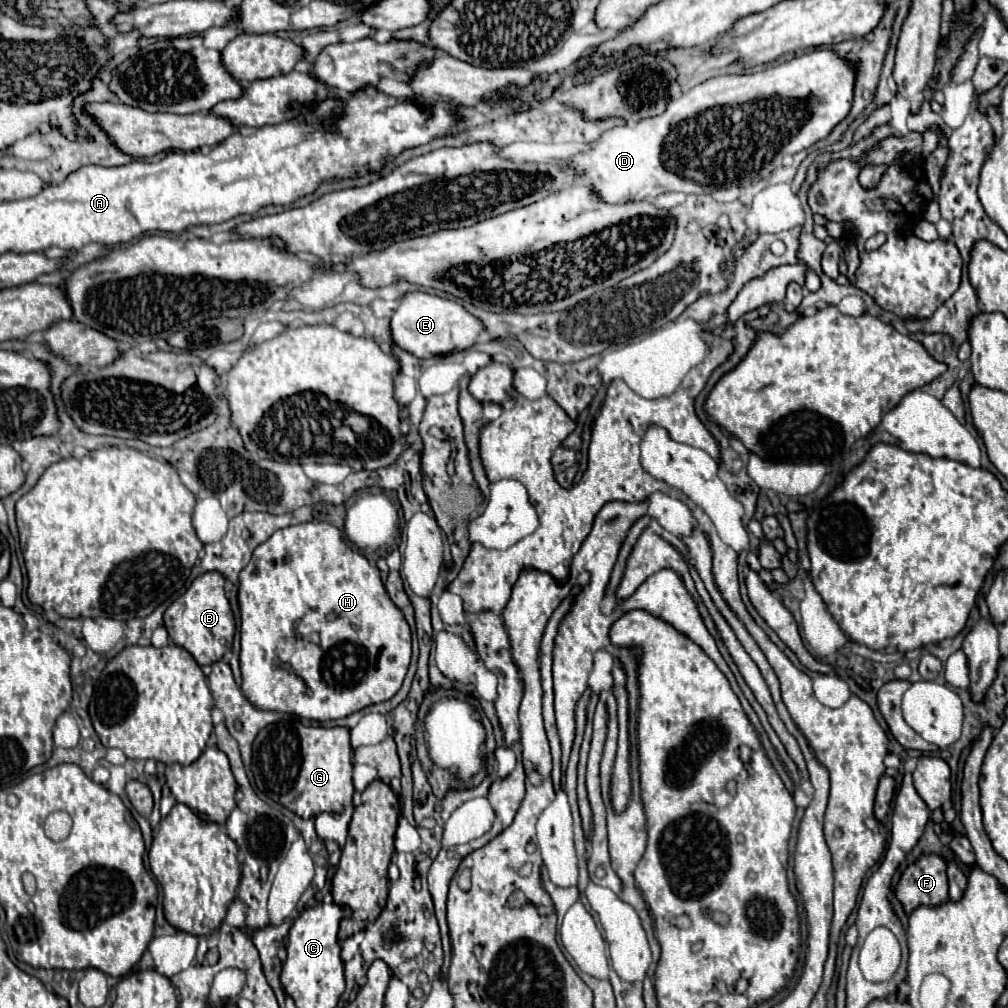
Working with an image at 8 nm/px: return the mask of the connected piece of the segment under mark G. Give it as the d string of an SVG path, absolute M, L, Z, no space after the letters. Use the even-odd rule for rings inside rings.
M299 718L275 722L259 730L253 742L253 778L257 788L273 802L283 804L301 818L321 812L343 812L353 798L351 744L345 726L305 726Z

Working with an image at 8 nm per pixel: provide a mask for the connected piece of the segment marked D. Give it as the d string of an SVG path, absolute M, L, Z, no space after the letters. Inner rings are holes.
M813 50L811 54L797 56L755 74L717 76L691 88L683 96L669 100L665 112L659 116L643 118L635 126L625 124L603 132L591 150L575 154L569 162L565 162L565 166L589 180L595 190L595 198L607 204L651 200L663 192L709 194L723 186L747 184L779 168L783 156L801 152L825 138L835 124L849 114L853 84L853 66L829 50ZM729 110L737 112L733 120L725 114Z

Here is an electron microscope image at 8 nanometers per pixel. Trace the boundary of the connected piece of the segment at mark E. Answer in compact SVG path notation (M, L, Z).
M407 292L401 296L399 306L391 316L391 338L401 350L417 356L417 358L433 358L445 356L453 350L467 350L475 344L483 324L469 314L461 304L439 298L427 292Z

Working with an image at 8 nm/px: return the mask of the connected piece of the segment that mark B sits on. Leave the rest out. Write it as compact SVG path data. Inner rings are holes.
M207 572L193 580L189 590L179 596L163 616L165 628L169 632L169 638L173 644L185 648L199 666L213 664L223 658L227 650L231 650L233 634L235 634L235 618L229 606L229 600L225 596L225 578L215 572Z

